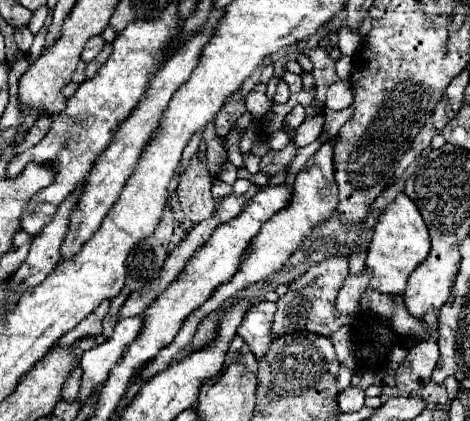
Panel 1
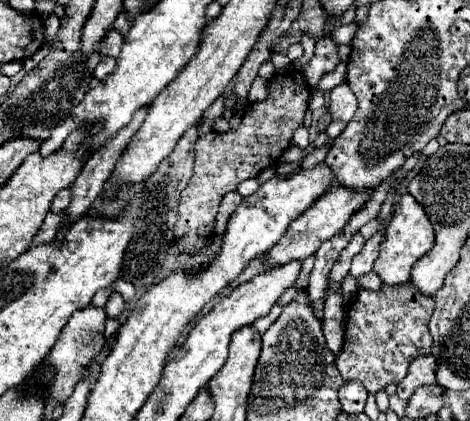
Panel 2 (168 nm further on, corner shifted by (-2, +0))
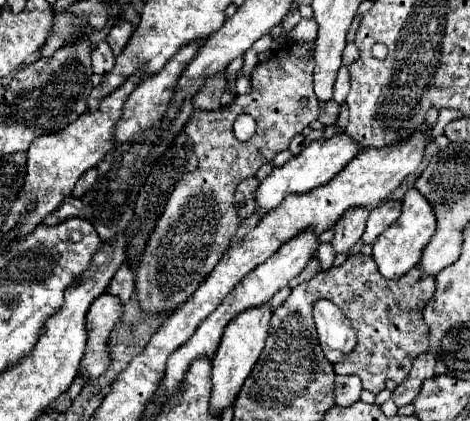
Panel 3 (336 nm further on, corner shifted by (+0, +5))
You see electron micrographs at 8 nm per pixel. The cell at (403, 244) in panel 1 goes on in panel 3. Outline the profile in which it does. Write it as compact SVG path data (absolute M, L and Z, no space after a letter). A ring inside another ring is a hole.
M410 189L402 197L402 215L398 217L398 221L394 221L384 233L380 233L376 243L374 243L374 255L372 257L378 265L380 275L386 279L398 279L406 271L410 271L414 265L418 265L422 251L430 243L434 231L436 231L434 209L430 207L430 203L424 199L422 193L418 193L416 189Z

